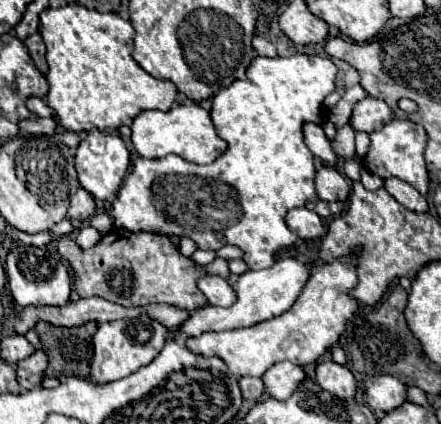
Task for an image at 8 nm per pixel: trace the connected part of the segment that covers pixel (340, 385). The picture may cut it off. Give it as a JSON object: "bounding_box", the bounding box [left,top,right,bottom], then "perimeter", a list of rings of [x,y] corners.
{"bounding_box":[316,360,356,400],"perimeter":[[[332,360],[320,362],[316,366],[316,382],[330,394],[348,400],[356,394],[356,378],[346,366],[340,366]]]}

